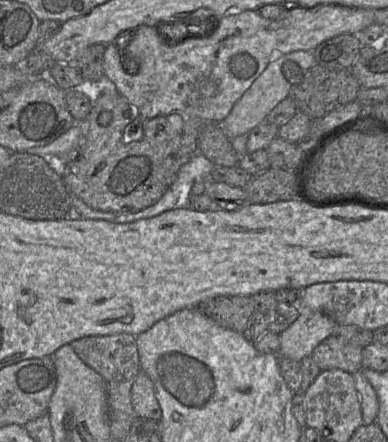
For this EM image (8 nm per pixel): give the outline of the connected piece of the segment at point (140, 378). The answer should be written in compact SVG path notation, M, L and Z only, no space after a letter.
M140 371L131 389L131 403L137 417L161 420L162 411L151 379Z

